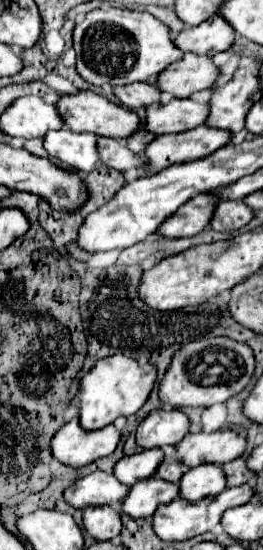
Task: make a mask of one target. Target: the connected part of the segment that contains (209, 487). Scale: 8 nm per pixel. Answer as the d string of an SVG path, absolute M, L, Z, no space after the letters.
M198 465L184 473L180 479L180 497L186 501L200 501L204 497L214 497L226 489L222 467L218 465Z

